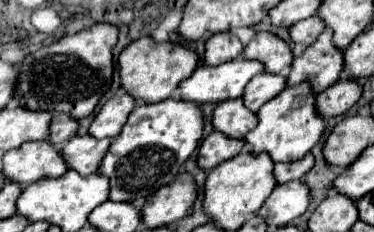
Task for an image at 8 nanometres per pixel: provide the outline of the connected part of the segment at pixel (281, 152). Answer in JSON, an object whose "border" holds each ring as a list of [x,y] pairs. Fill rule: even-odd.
{"border":[[[304,81],[304,85],[284,87],[282,93],[262,105],[258,111],[258,127],[252,129],[244,141],[252,147],[254,155],[268,151],[272,161],[296,161],[310,153],[310,149],[320,141],[324,129],[326,121],[316,109],[316,93],[312,93],[308,81]]]}

